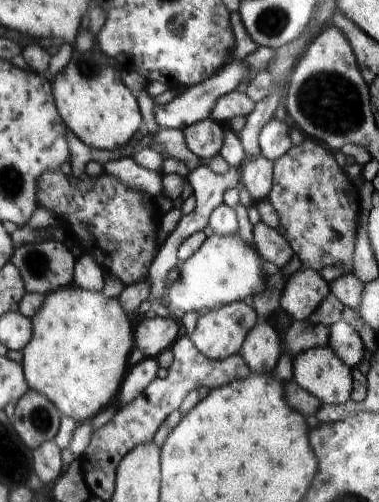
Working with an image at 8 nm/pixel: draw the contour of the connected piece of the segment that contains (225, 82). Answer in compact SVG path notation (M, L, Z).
M233 60L230 64L227 64L227 67L219 70L217 74L213 74L205 81L177 91L171 102L164 105L154 104L152 111L156 122L161 128L183 130L195 122L211 117L211 111L214 109L218 99L235 90L239 83L246 81L247 74L249 74L249 68L242 61Z

